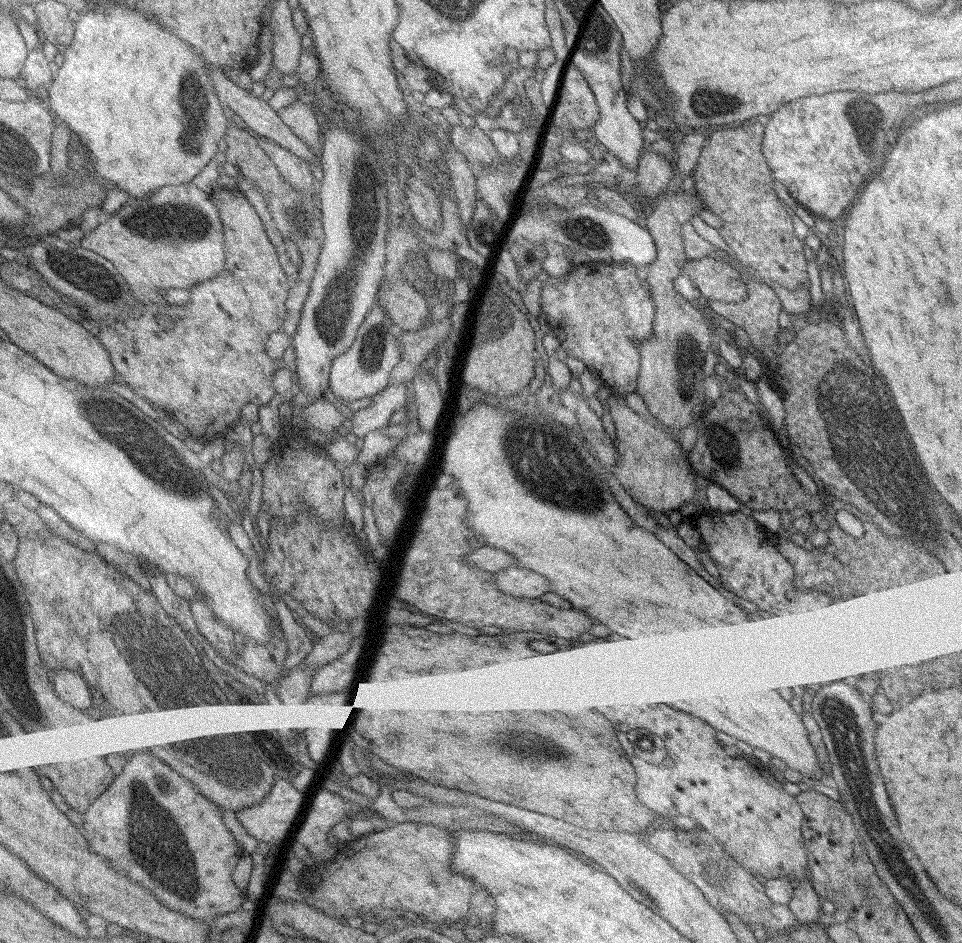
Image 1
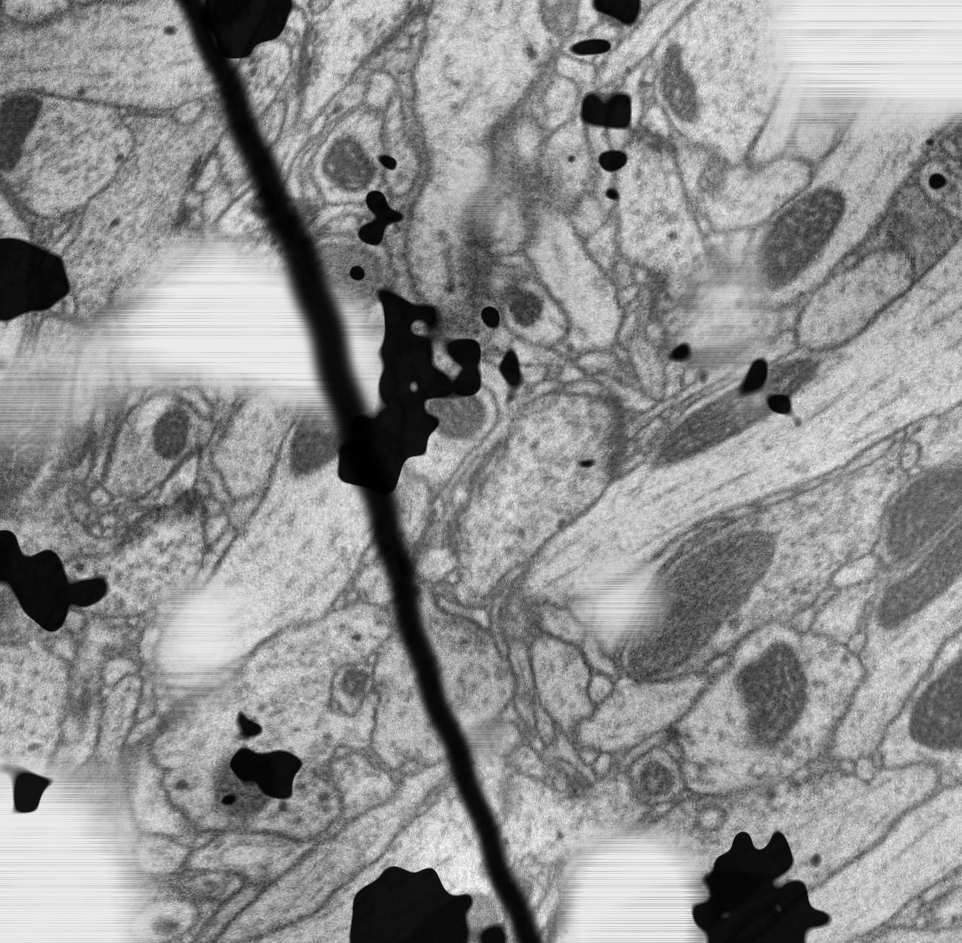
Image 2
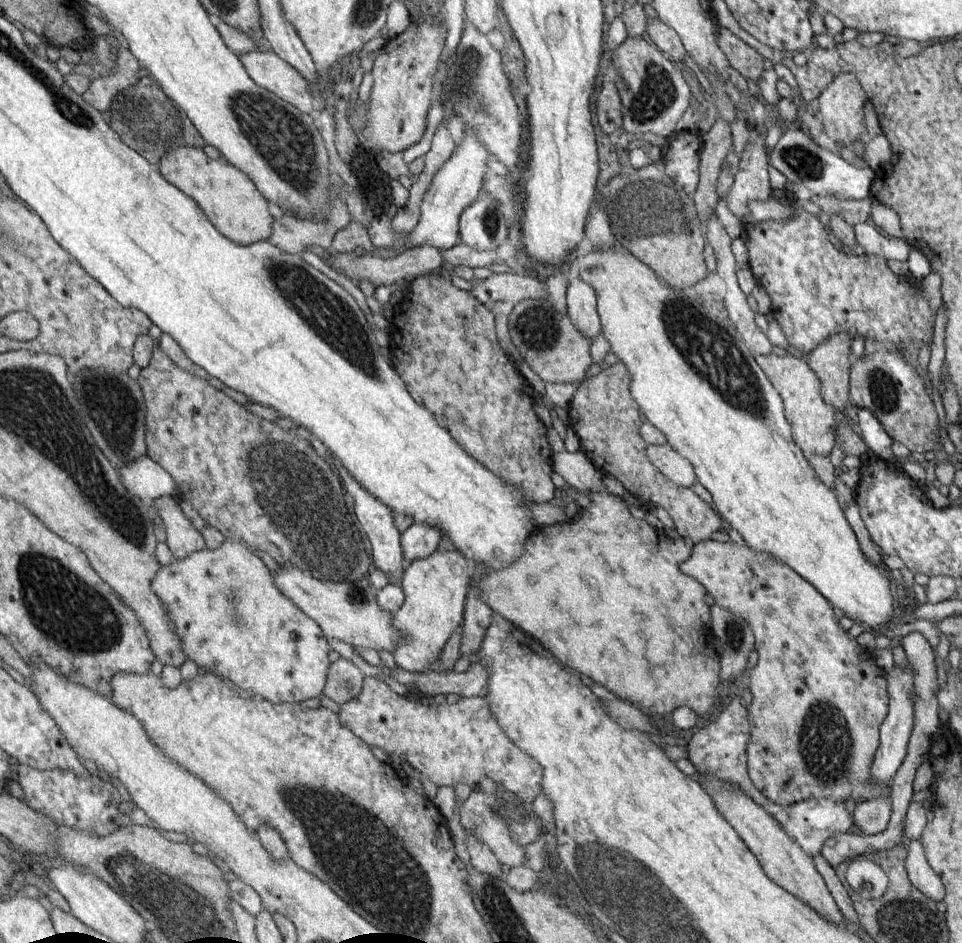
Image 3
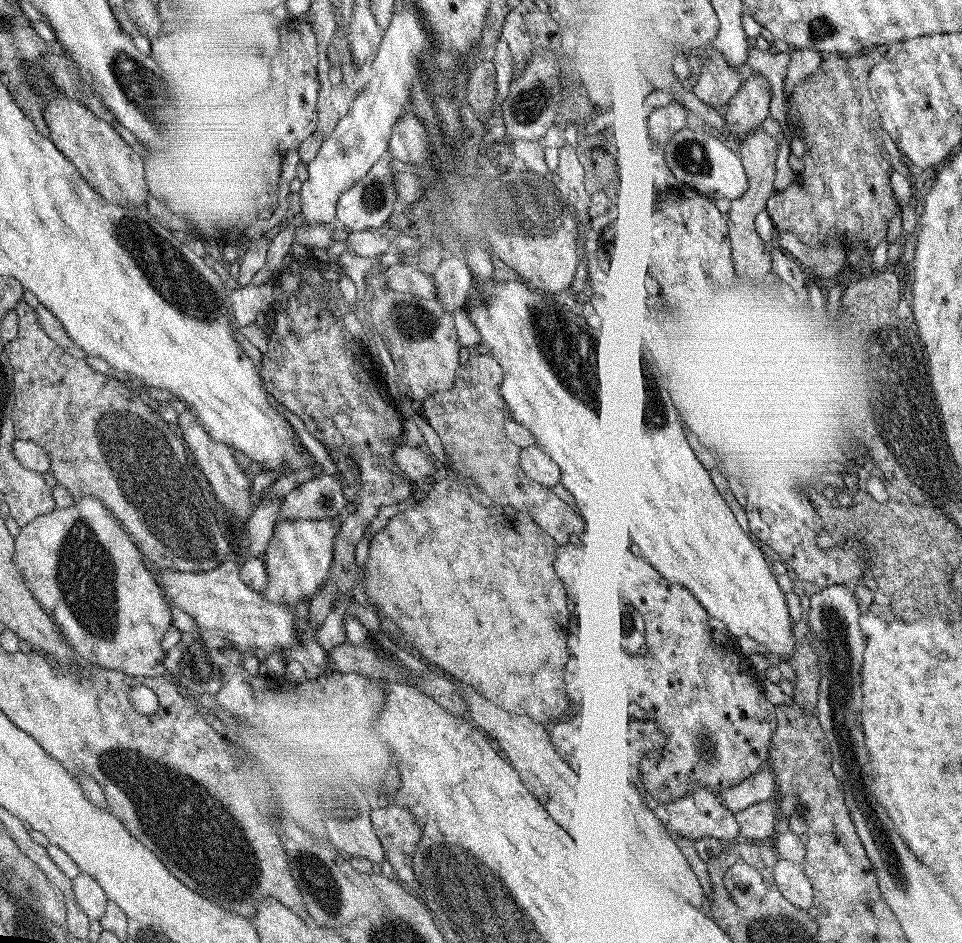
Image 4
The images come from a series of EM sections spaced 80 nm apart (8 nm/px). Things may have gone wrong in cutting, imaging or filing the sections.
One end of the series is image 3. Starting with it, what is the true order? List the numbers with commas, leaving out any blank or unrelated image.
3, 2, 4, 1

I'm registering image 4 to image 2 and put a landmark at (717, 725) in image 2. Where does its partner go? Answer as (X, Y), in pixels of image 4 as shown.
(133, 609)

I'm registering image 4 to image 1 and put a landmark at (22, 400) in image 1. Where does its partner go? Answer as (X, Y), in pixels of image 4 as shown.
(49, 202)

